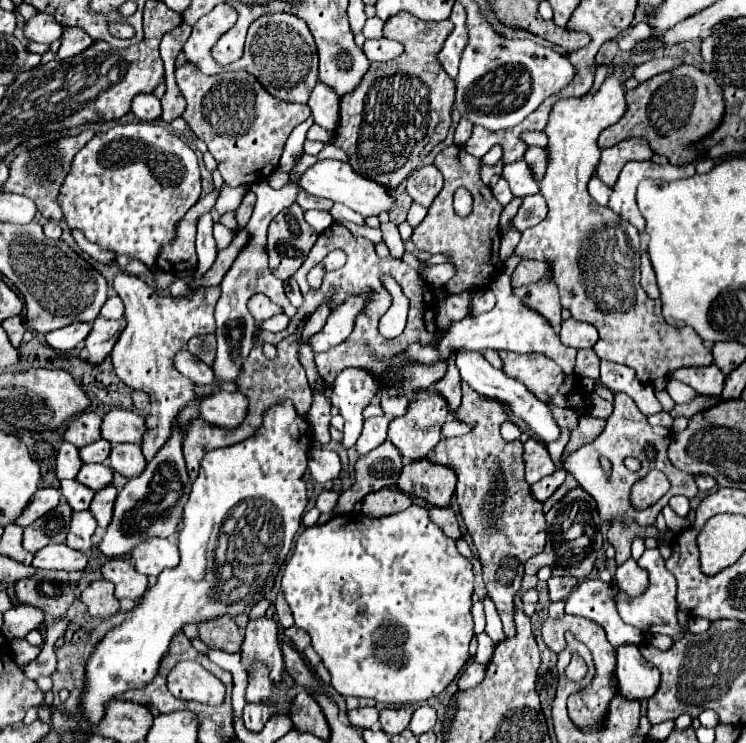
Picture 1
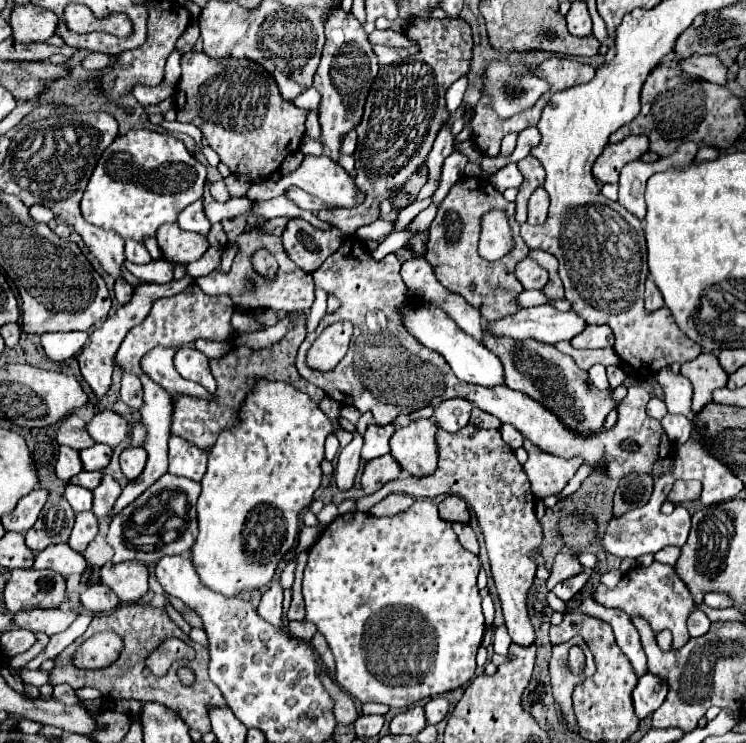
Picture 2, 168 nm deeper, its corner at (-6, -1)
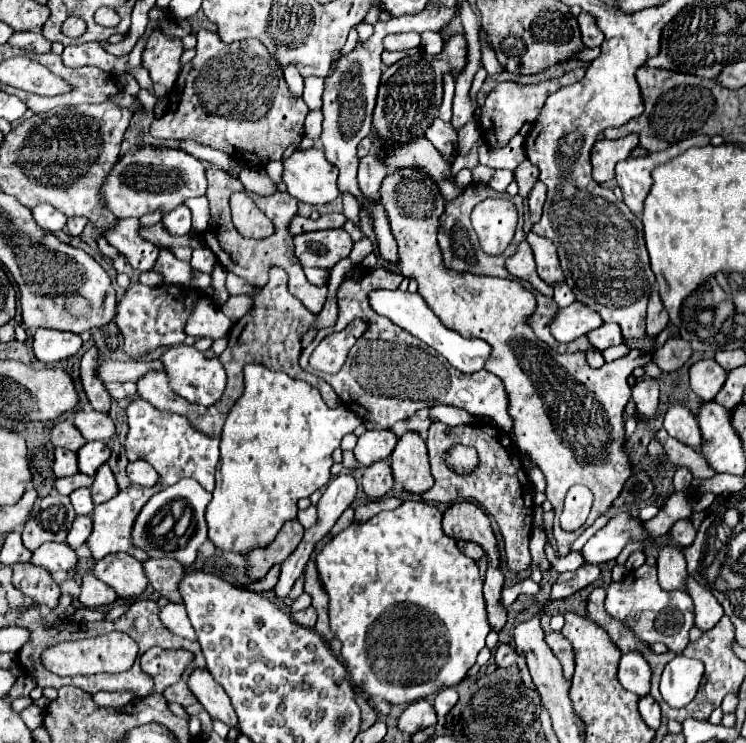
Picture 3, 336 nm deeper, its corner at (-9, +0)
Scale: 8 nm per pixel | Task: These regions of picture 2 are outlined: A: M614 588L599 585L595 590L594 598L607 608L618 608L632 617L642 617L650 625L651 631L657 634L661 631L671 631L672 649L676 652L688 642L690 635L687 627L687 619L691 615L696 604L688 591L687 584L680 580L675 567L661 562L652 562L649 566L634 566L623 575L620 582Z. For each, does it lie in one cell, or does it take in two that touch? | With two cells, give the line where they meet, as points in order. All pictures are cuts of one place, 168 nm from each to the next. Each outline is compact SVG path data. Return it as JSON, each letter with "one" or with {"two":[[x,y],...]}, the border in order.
{"A":"one"}

